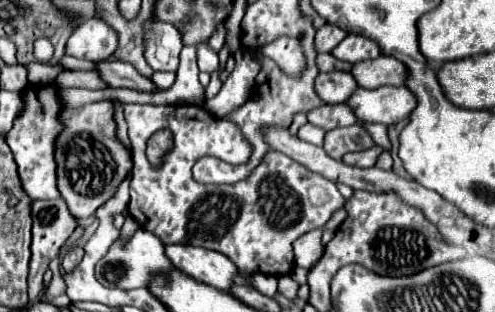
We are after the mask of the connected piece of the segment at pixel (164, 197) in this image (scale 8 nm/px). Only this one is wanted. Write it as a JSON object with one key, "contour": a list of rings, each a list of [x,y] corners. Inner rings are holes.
{"contour":[[[124,105],[124,119],[128,123],[128,137],[132,143],[132,179],[130,179],[130,215],[138,221],[138,225],[150,233],[154,233],[164,245],[168,243],[188,243],[200,245],[204,249],[216,249],[224,253],[236,267],[238,273],[266,273],[266,275],[288,275],[294,265],[292,243],[304,233],[326,225],[326,221],[334,215],[338,207],[344,205],[344,197],[336,189],[336,185],[322,175],[314,175],[304,165],[292,161],[284,153],[270,151],[262,165],[254,169],[254,173],[236,185],[200,185],[192,179],[192,167],[196,159],[200,159],[202,147],[202,131],[206,131],[206,109],[196,105]],[[168,127],[172,131],[174,145],[162,157],[162,163],[154,167],[144,157],[144,147],[148,137],[156,131]]]}

